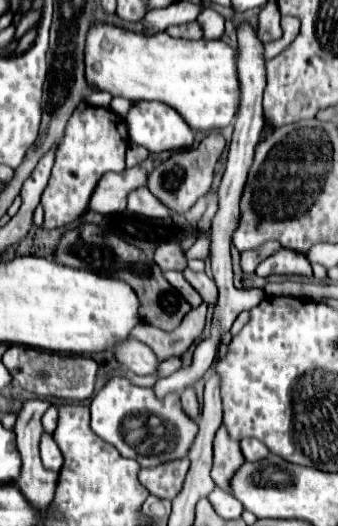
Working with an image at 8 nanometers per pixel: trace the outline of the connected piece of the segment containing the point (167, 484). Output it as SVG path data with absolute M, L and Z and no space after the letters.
M179 458L179 460L171 460L165 464L153 466L153 468L141 468L139 482L151 494L155 494L159 498L173 500L183 488L183 480L185 480L187 470L189 470L189 460Z

